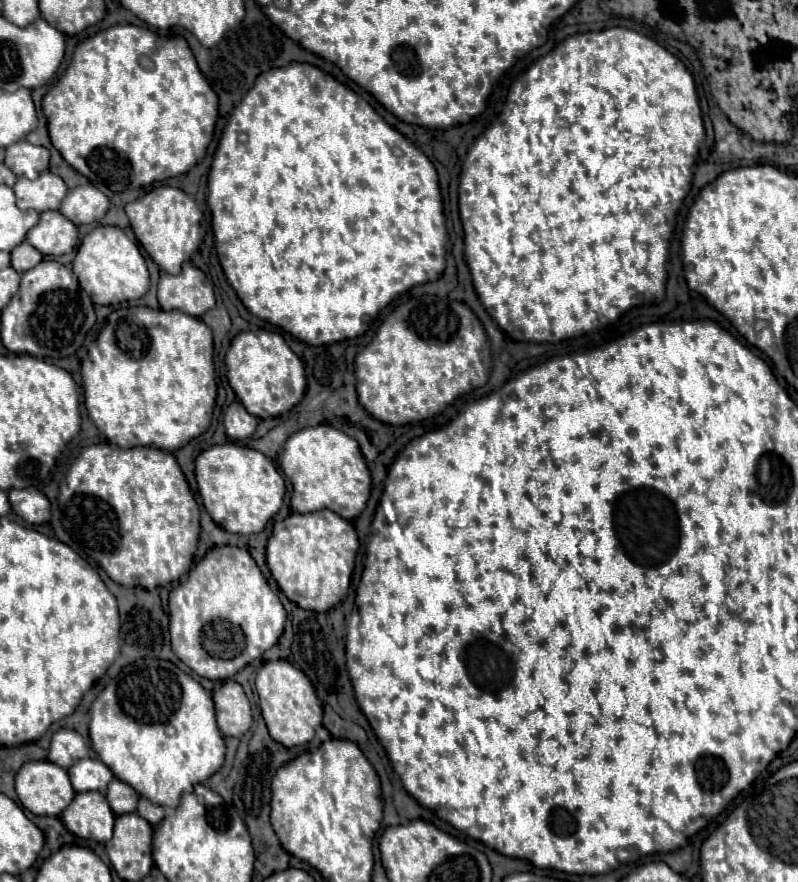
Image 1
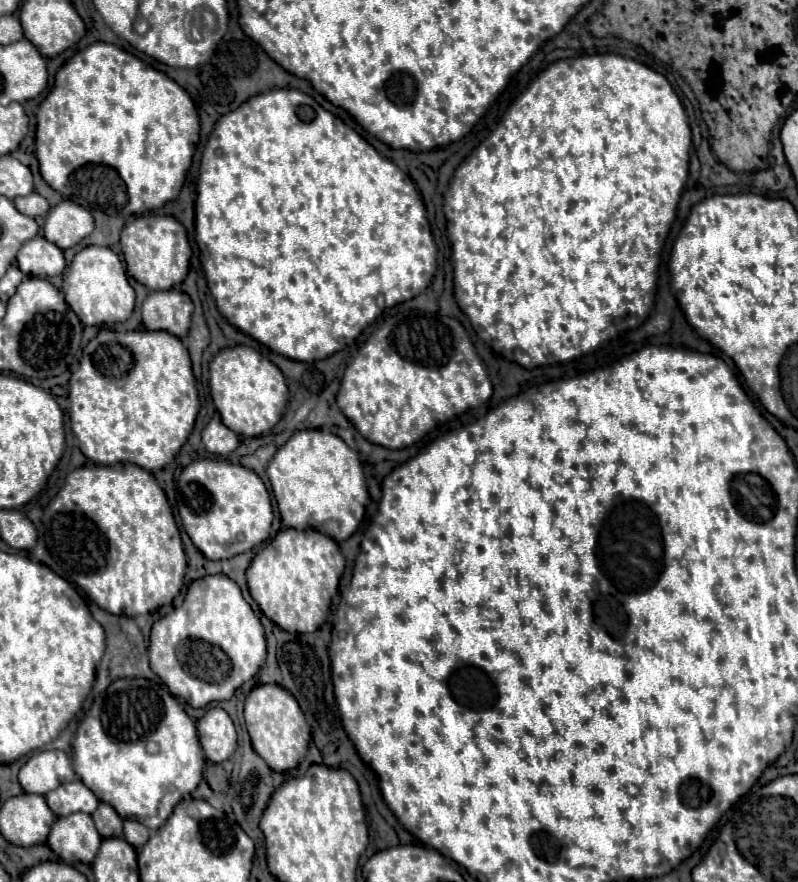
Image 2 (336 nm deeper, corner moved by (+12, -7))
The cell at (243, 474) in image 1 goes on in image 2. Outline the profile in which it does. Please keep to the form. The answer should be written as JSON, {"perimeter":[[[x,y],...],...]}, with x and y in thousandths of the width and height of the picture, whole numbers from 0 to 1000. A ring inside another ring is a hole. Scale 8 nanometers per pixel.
{"perimeter":[[[243,522],[223,542],[223,583],[243,619],[263,635],[313,626],[338,608],[341,567],[321,535],[286,522]]]}

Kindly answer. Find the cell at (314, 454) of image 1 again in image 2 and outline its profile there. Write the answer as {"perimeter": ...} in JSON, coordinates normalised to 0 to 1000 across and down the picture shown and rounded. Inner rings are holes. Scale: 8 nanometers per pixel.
{"perimeter":[[[376,488],[353,508],[346,510],[336,526],[336,540],[343,565],[348,569],[353,596],[383,601],[393,599],[429,615],[449,599],[461,553],[454,537],[451,522],[434,501],[404,488]]]}

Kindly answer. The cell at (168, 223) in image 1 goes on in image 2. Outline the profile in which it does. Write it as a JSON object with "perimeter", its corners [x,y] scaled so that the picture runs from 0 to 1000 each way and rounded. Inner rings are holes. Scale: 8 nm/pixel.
{"perimeter":[[[178,243],[155,256],[150,268],[150,279],[155,295],[160,299],[160,308],[183,327],[221,327],[236,311],[238,297],[238,277],[233,259],[218,245],[198,245],[198,243]]]}

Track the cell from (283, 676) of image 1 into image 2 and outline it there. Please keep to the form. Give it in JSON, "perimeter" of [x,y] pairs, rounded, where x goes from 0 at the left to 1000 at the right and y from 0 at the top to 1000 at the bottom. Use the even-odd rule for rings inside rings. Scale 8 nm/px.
{"perimeter":[[[326,776],[316,780],[306,796],[306,816],[318,850],[341,873],[358,875],[376,866],[388,844],[388,823],[383,821],[371,791],[358,780],[348,776]]]}

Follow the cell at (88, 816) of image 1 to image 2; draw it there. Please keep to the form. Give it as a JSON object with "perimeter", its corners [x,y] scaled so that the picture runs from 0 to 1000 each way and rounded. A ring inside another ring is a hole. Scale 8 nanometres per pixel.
{"perimeter":[[[93,921],[75,925],[60,946],[60,959],[83,980],[115,977],[128,948],[115,934],[115,925],[108,921]]]}

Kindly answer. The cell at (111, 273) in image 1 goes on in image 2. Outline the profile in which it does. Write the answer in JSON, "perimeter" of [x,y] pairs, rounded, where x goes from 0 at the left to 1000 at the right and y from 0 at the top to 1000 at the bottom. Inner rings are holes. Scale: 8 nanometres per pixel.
{"perimeter":[[[108,279],[93,290],[88,304],[83,306],[78,331],[83,336],[85,347],[100,358],[103,367],[108,370],[160,363],[165,358],[170,340],[170,333],[160,322],[158,304],[153,302],[150,293],[130,279]]]}

